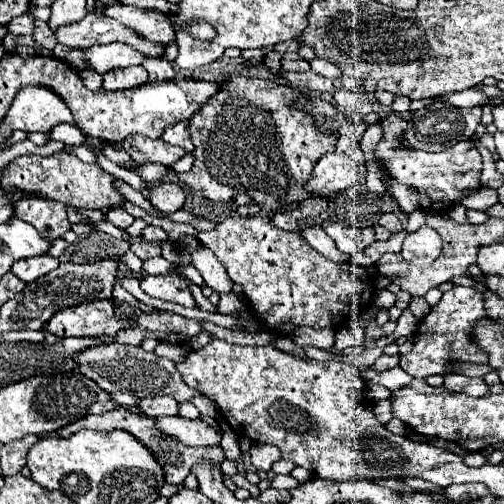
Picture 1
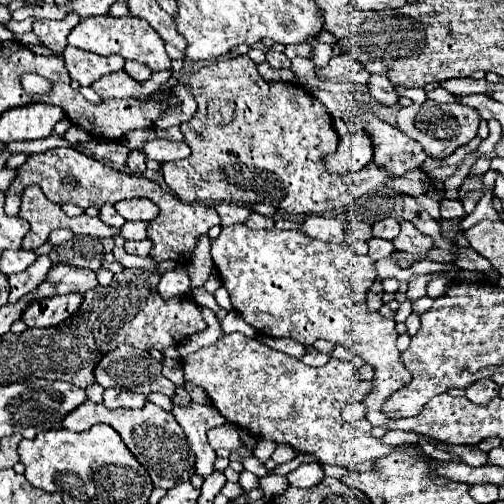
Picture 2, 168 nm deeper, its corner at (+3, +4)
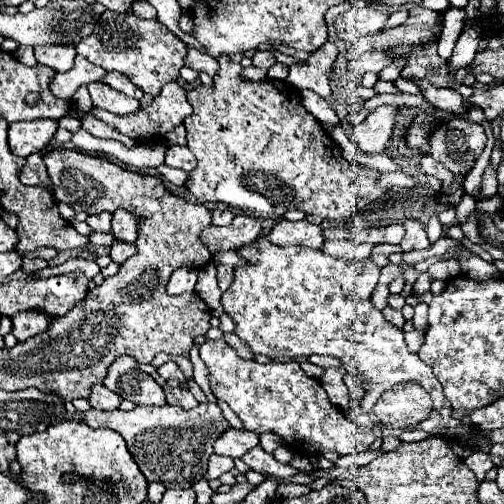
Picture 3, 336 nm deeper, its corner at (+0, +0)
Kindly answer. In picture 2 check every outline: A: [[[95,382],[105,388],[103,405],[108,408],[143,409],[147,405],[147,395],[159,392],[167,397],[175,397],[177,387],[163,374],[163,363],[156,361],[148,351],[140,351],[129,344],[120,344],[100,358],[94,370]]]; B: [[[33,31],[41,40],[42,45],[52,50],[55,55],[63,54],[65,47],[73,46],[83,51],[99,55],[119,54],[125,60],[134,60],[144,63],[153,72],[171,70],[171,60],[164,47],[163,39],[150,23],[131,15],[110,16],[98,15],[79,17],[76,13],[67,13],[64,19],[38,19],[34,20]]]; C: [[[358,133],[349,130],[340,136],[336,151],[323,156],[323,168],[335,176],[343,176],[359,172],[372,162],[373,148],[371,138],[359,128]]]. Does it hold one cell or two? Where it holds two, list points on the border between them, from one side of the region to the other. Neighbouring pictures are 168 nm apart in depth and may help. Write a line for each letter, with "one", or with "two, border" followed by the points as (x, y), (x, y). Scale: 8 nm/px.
A: two, border (105, 388), (122, 388), (133, 392), (142, 392), (146, 395)
B: two, border (82, 18), (66, 34), (68, 45)
C: one

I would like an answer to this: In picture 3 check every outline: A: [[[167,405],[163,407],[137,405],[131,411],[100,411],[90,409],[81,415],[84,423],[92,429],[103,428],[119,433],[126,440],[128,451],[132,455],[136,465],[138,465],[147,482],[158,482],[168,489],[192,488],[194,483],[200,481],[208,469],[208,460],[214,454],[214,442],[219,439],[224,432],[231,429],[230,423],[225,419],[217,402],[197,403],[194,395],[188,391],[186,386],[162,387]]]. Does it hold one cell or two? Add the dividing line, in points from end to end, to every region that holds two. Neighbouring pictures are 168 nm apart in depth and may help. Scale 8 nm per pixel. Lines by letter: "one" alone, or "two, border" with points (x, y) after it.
A: two, border (167, 405), (175, 404), (185, 409), (197, 405)

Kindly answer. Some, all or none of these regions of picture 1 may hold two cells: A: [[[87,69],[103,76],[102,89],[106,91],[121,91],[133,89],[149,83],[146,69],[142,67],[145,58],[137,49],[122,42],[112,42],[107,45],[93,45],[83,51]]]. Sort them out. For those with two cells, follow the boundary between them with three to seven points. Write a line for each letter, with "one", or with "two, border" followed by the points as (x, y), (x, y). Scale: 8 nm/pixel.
A: two, border (141, 66), (133, 65), (115, 68), (102, 75)

